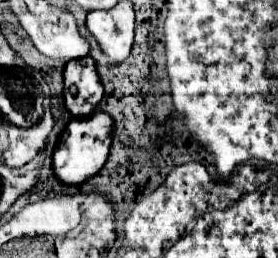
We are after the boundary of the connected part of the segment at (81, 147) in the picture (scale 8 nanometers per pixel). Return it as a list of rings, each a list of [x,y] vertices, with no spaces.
[[[95,111],[85,119],[73,119],[65,127],[65,133],[61,133],[61,141],[57,143],[53,153],[53,173],[61,183],[81,185],[99,173],[99,169],[103,167],[109,155],[111,125],[113,125],[113,119],[109,115],[105,115],[103,111]]]

